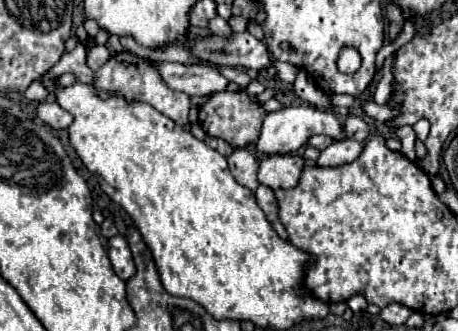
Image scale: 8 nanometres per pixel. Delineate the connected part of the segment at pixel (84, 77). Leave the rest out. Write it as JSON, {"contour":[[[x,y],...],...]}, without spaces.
{"contour":[[[78,41],[73,51],[65,51],[65,55],[61,57],[61,61],[49,69],[47,77],[51,75],[63,75],[63,73],[75,73],[75,76],[81,83],[92,84],[95,81],[95,73],[88,67],[86,46]]]}

